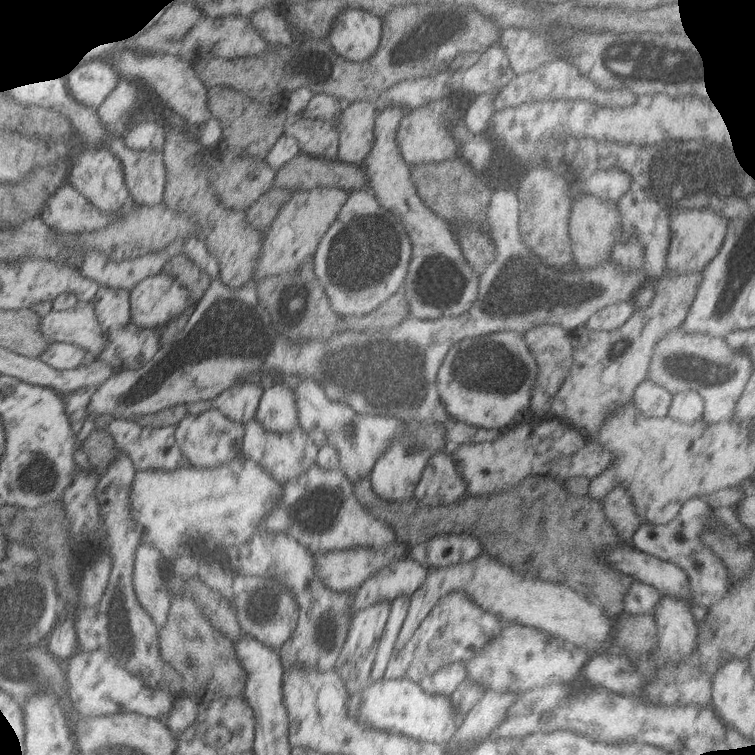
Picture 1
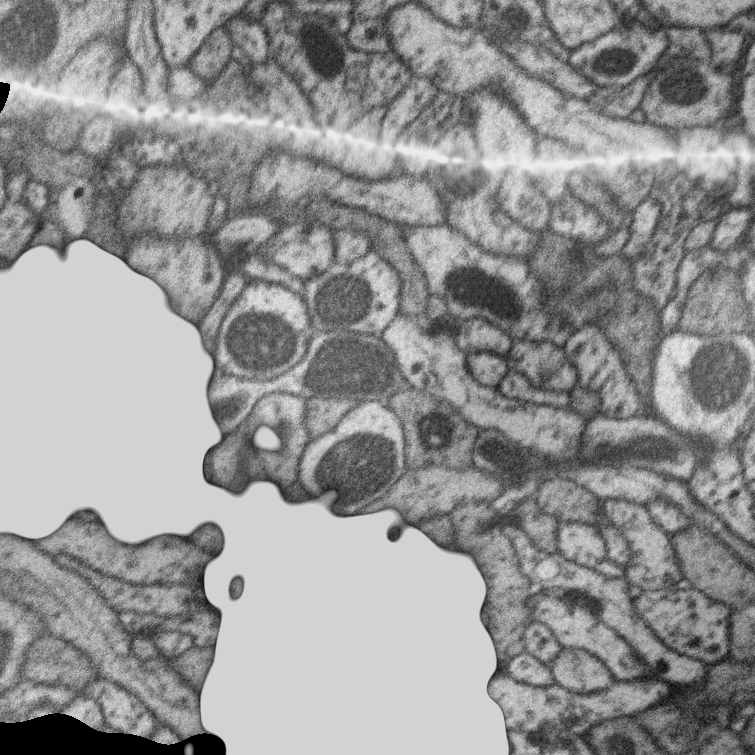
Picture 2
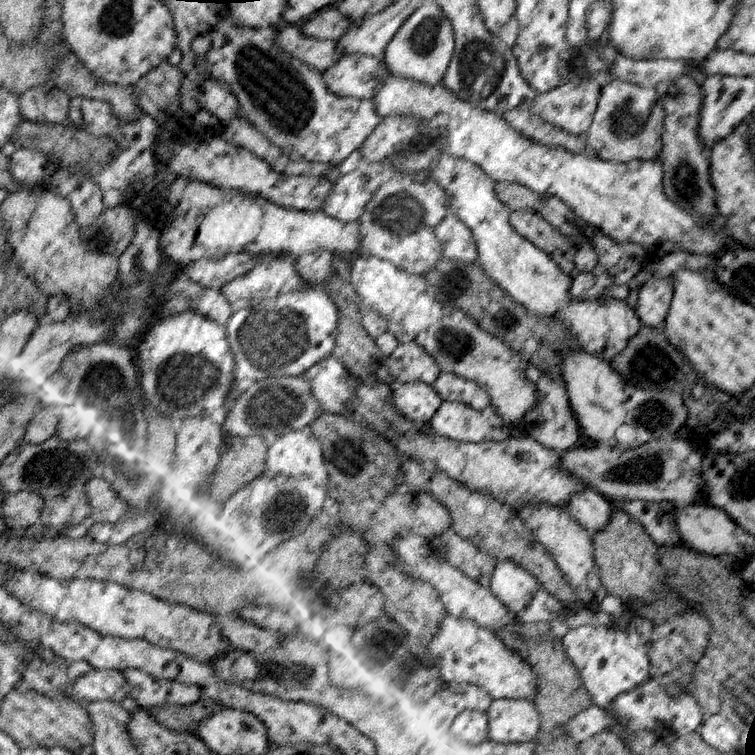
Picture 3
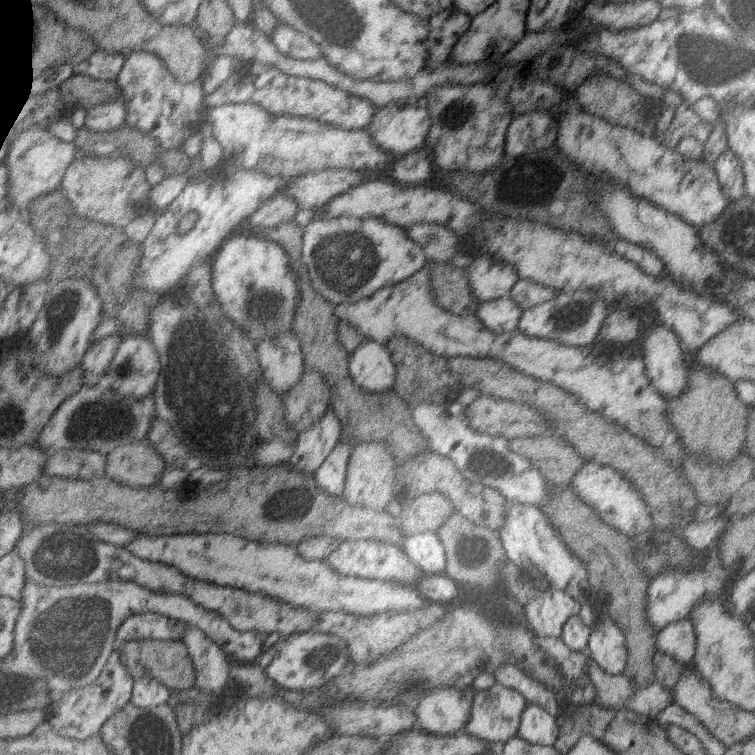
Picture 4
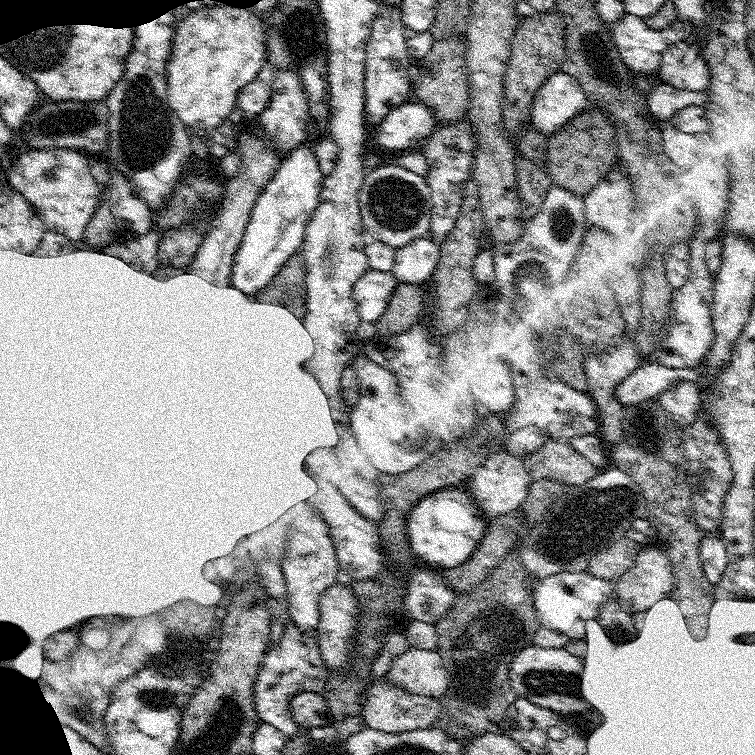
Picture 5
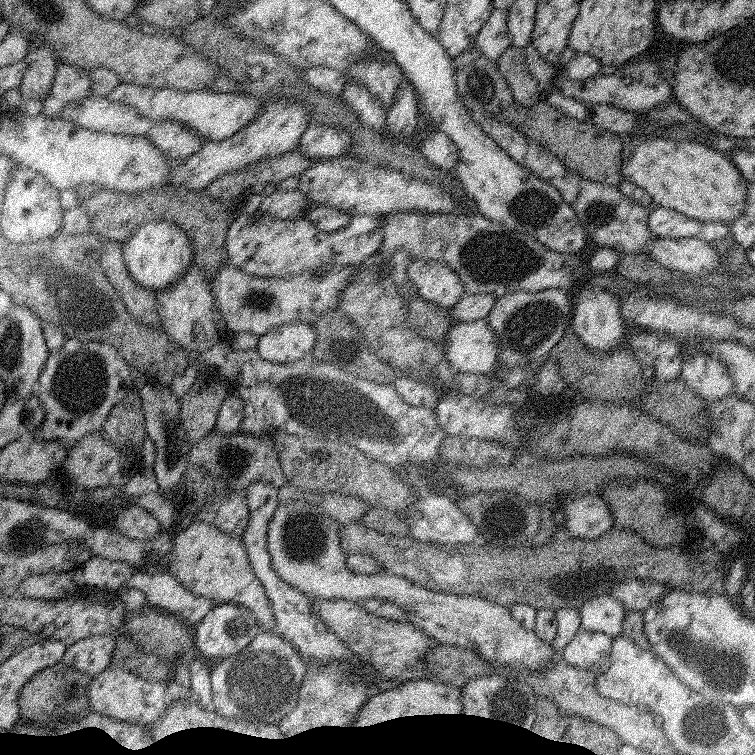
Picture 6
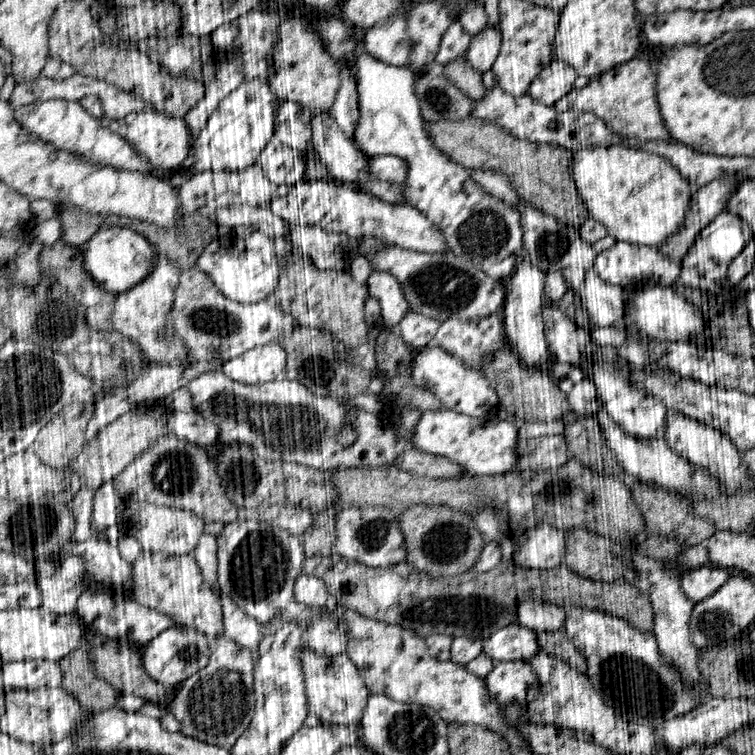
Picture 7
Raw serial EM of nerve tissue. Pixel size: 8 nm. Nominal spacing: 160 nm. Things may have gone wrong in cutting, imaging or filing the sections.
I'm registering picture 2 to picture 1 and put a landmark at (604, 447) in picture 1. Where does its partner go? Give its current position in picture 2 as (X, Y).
(187, 247)

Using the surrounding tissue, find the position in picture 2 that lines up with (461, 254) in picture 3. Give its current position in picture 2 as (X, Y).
(518, 214)

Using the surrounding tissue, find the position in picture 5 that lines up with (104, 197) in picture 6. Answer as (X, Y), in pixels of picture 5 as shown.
(388, 616)

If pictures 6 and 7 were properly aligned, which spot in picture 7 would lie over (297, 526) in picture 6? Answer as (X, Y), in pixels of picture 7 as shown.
(255, 553)

